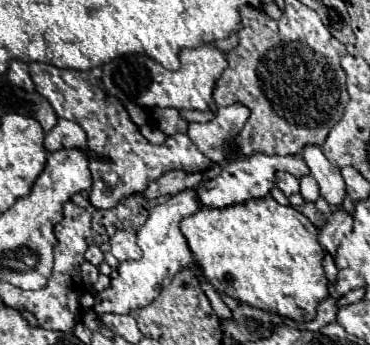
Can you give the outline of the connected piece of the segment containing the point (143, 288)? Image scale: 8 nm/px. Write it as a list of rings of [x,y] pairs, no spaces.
[[[187,188],[175,196],[169,196],[167,202],[157,204],[149,216],[149,220],[143,224],[143,228],[137,232],[137,244],[143,250],[143,256],[135,262],[121,262],[119,264],[119,276],[111,280],[111,288],[97,294],[95,300],[95,312],[115,312],[115,314],[127,314],[129,310],[143,308],[149,302],[153,302],[159,292],[171,284],[177,272],[185,268],[193,268],[195,260],[191,256],[191,250],[187,246],[185,236],[179,230],[179,222],[185,216],[197,214],[203,208],[203,204],[197,198],[197,192],[193,188]]]

